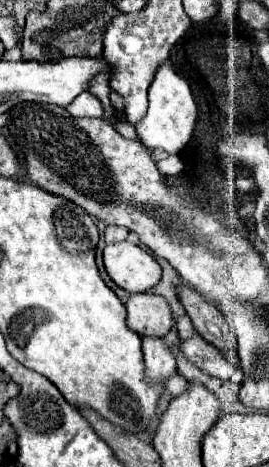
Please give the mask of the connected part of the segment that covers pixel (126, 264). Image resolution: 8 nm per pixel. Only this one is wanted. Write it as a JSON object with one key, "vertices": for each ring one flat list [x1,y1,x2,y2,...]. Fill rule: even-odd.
{"vertices":[[127,240,107,244,103,250,103,262,111,280,129,294,149,292,161,278,161,266,155,258]]}

